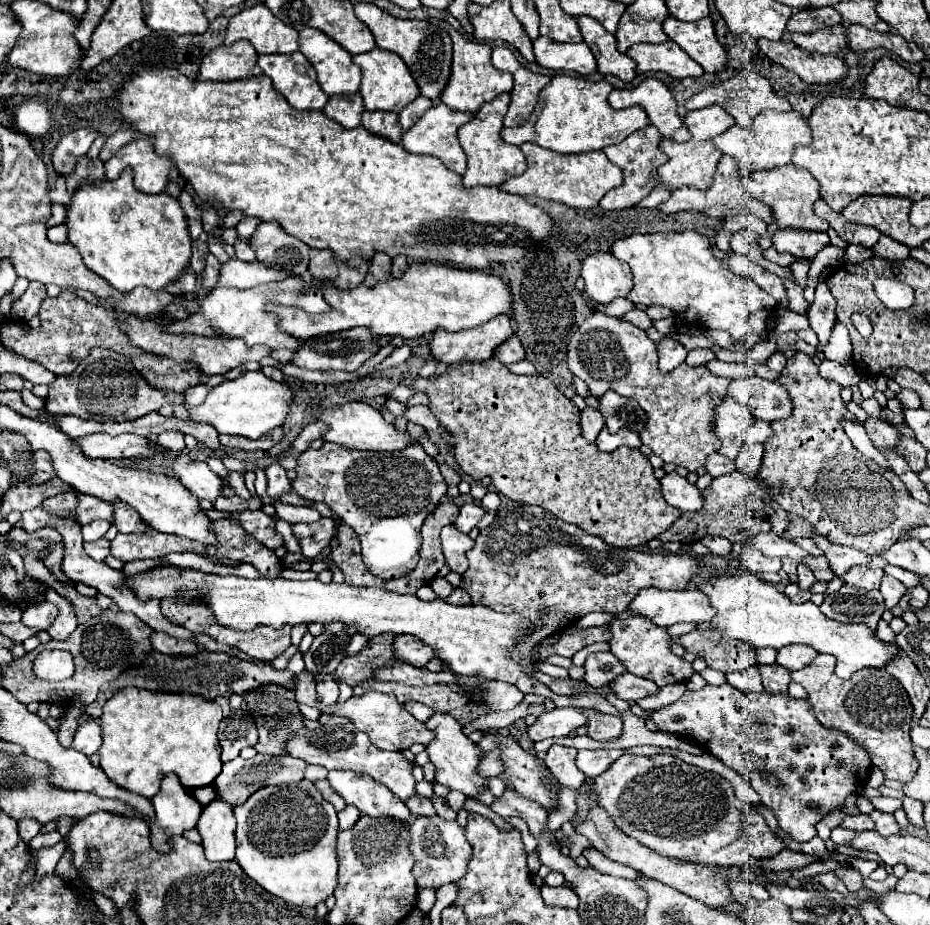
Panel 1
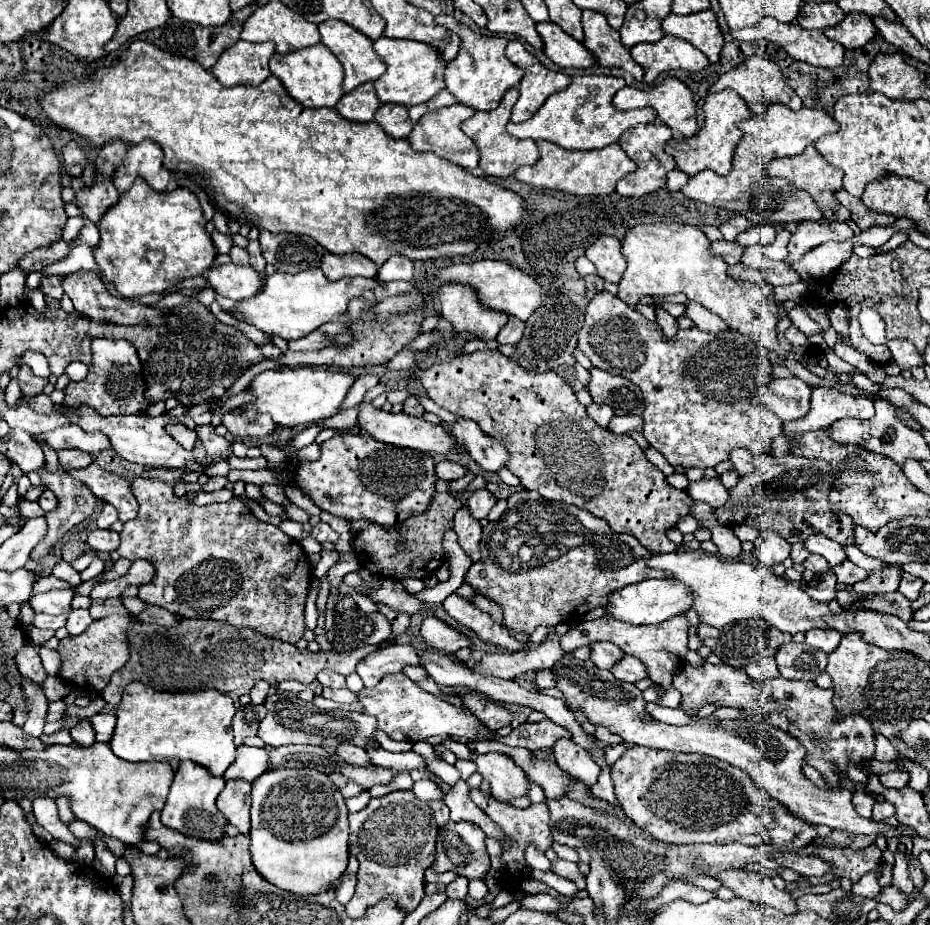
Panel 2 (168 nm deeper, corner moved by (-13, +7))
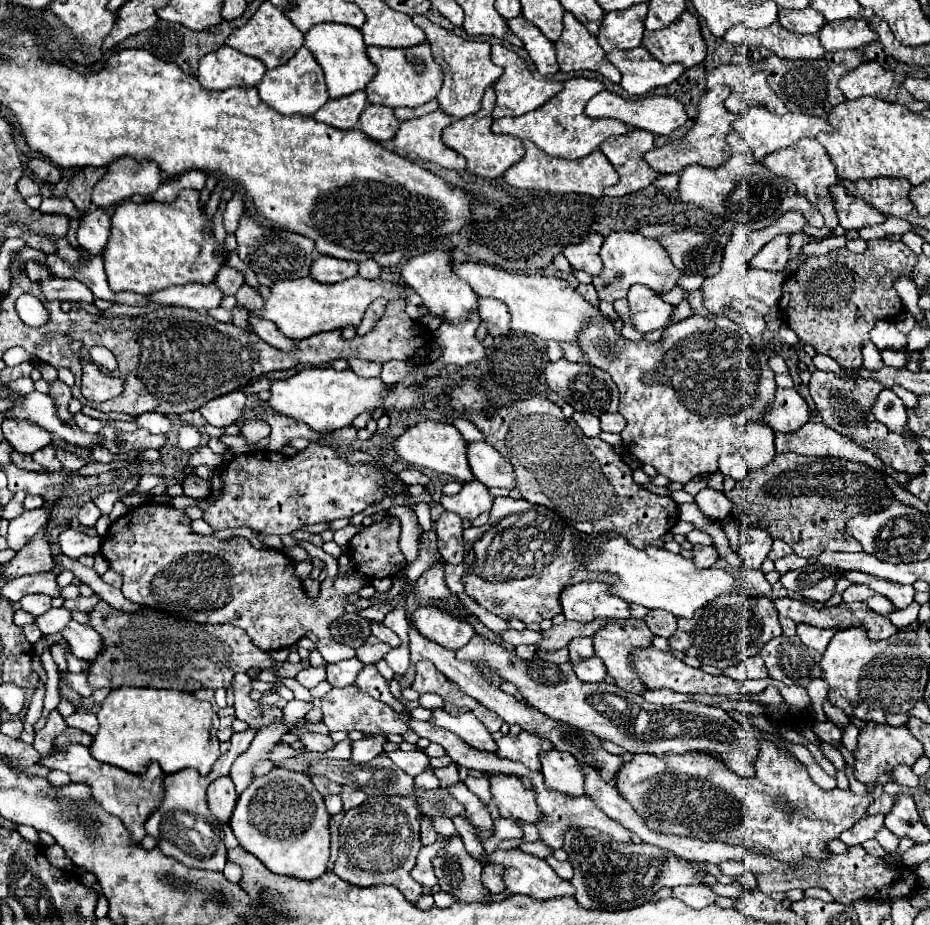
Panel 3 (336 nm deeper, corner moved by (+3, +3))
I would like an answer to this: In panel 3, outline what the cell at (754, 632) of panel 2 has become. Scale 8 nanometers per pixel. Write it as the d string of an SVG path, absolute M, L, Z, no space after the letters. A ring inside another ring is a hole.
M730 592L728 596L718 596L712 604L696 610L692 620L678 618L676 632L668 638L672 650L680 650L686 656L698 658L702 664L716 666L720 670L742 662L744 658L756 656L760 648L782 634L778 612L774 602L766 596L744 596L744 592Z

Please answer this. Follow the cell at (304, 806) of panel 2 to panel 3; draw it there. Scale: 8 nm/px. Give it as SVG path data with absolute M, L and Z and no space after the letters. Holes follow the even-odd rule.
M272 768L266 776L254 778L252 784L242 792L236 802L234 814L230 818L230 826L240 846L254 854L266 864L266 868L274 874L296 876L300 880L316 880L326 872L328 856L330 856L330 832L328 832L330 814L324 808L324 798L314 788L312 780L306 774L288 772L282 768Z

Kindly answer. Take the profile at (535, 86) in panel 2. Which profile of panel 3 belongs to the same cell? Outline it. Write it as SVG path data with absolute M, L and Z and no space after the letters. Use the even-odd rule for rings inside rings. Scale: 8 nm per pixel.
M500 44L492 46L492 60L498 66L504 68L504 74L494 84L494 90L496 90L496 106L494 106L494 112L492 112L494 118L520 116L520 114L532 112L538 106L546 104L552 96L556 96L562 90L562 82L554 82L554 80L548 80L548 78L532 76L532 72L524 64L524 60L516 52L512 52L512 50L508 50L508 48L500 46Z

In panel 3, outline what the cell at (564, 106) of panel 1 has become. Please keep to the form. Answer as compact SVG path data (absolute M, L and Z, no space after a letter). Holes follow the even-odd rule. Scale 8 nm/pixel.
M572 78L564 82L564 90L556 94L552 100L548 100L544 106L516 116L516 118L500 118L492 122L492 132L496 134L512 134L522 140L532 140L540 150L544 150L550 156L556 158L582 158L594 152L606 138L610 136L624 136L628 132L628 126L624 122L614 118L600 118L592 120L584 114L586 102L596 96L596 92L602 92L604 84L600 80L588 80L588 78Z

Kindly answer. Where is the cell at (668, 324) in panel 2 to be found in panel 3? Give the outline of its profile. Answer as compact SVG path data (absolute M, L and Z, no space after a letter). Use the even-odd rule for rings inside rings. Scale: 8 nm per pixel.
M634 284L628 292L628 302L630 302L630 318L636 330L642 334L666 328L672 318L672 304L666 304L660 294L652 292L650 288L644 288L640 284Z

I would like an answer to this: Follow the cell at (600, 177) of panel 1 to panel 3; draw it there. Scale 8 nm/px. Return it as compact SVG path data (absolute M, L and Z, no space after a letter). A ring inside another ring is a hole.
M524 140L526 154L520 162L510 166L504 174L504 180L516 188L526 188L526 190L548 190L556 194L590 194L594 198L600 198L604 194L604 188L614 186L618 182L618 174L614 166L608 162L608 158L600 152L594 150L592 154L578 158L578 160L564 160L564 158L552 158L544 154L536 144Z

